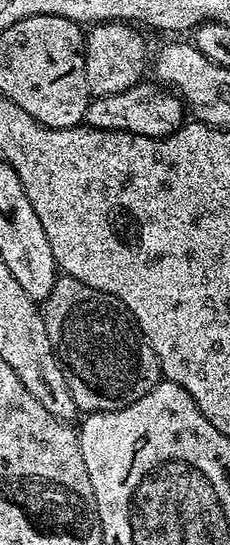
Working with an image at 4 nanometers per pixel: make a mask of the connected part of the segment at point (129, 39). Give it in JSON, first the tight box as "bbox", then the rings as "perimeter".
{"bbox":[83,21,149,98],"perimeter":[[[100,21],[86,30],[83,54],[87,91],[92,98],[129,91],[144,80],[143,72],[149,69],[149,53],[147,57],[147,45],[138,31],[134,24],[121,21]]]}

